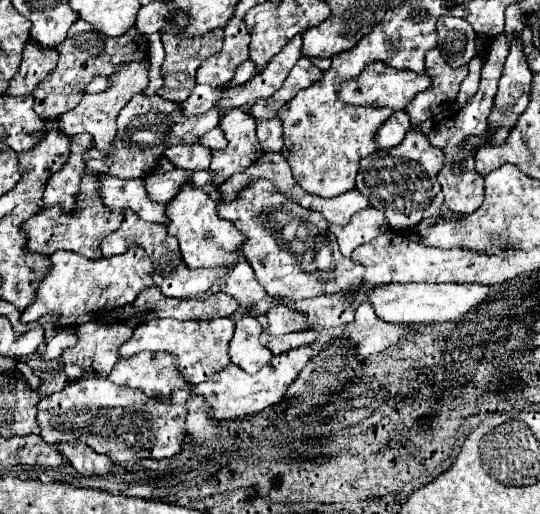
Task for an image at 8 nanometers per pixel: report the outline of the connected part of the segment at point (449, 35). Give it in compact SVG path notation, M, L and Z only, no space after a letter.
M444 16L438 22L438 50L452 68L460 68L476 56L476 38L472 26L462 18Z

